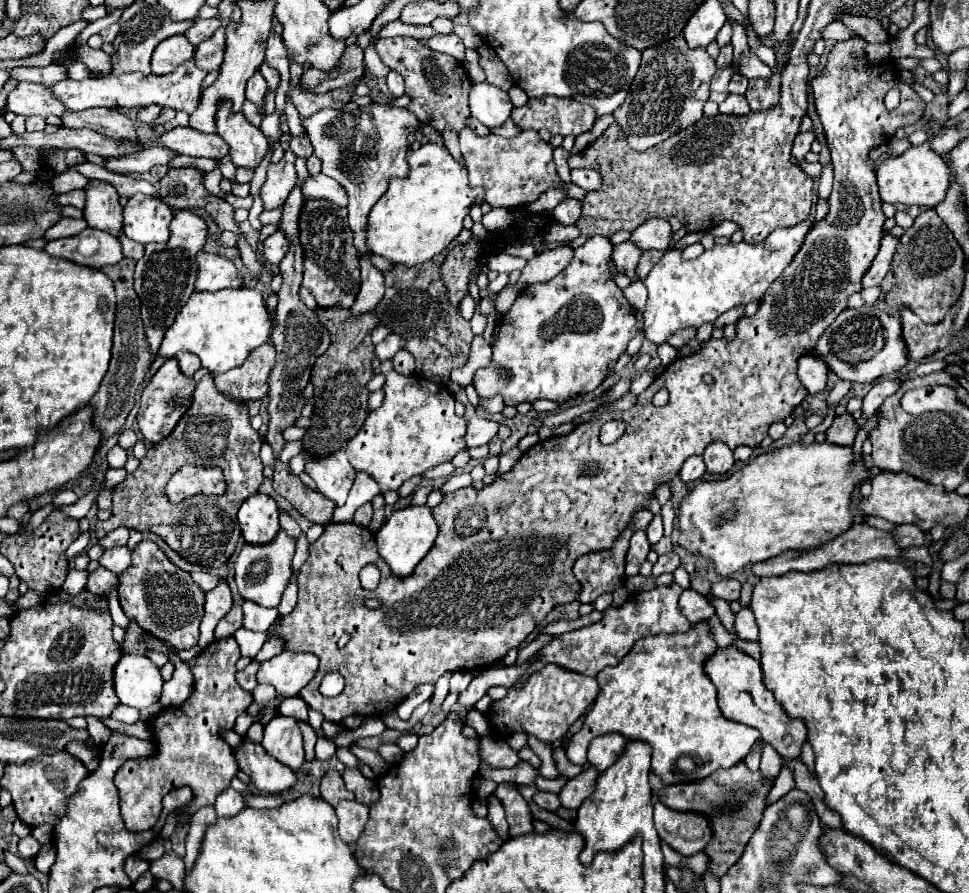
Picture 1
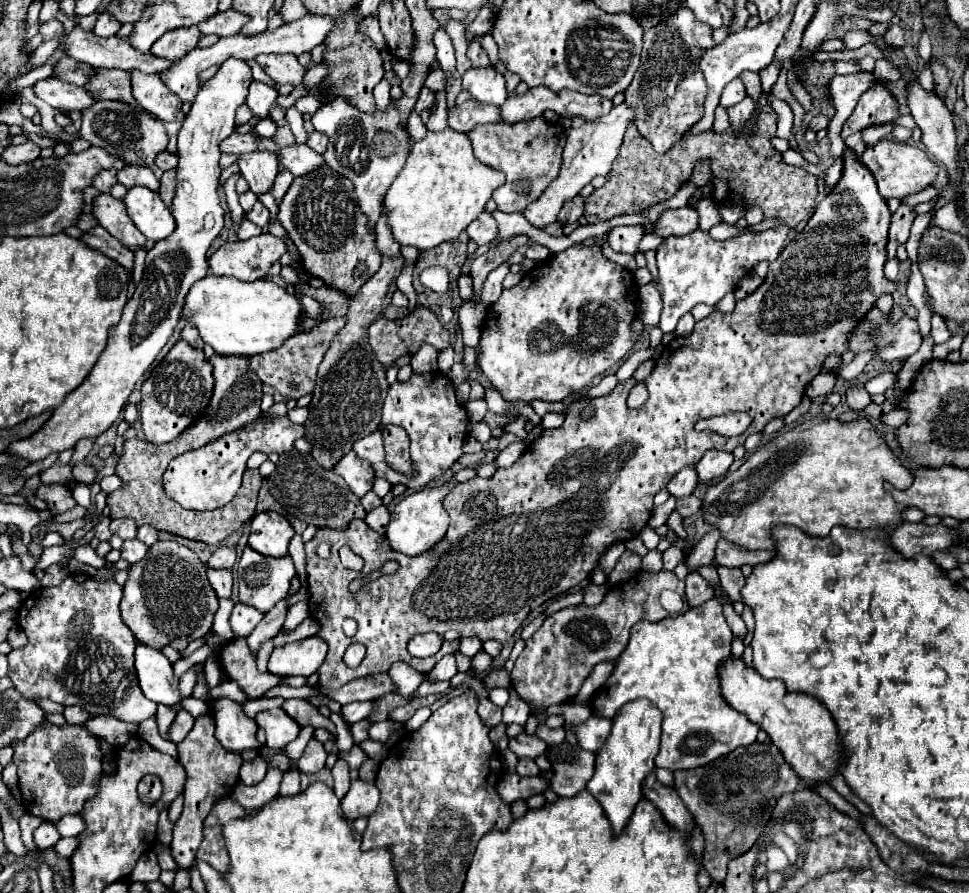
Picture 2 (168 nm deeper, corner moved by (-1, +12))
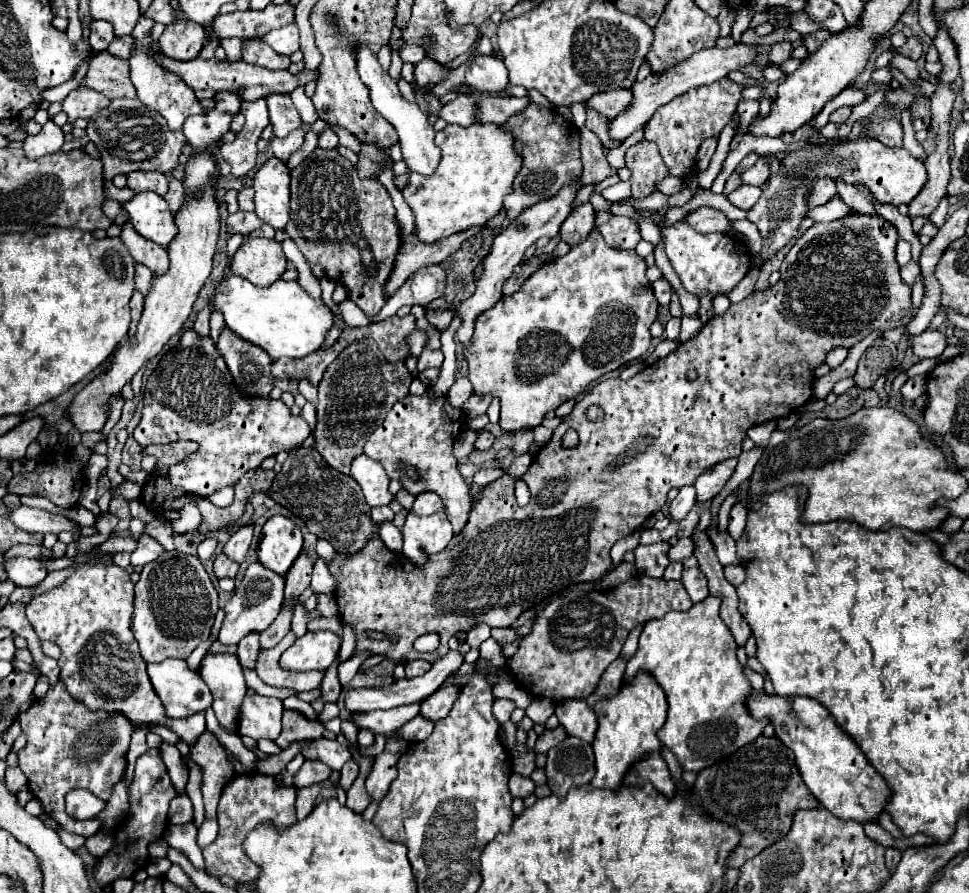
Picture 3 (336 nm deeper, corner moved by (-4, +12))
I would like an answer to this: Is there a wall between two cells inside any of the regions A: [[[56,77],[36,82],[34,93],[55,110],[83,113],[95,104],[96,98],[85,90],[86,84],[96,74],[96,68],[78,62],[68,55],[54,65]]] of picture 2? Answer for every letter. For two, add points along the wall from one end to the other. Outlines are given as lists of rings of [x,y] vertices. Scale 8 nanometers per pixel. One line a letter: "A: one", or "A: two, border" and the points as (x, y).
A: two, border (56, 77), (70, 83), (84, 87)

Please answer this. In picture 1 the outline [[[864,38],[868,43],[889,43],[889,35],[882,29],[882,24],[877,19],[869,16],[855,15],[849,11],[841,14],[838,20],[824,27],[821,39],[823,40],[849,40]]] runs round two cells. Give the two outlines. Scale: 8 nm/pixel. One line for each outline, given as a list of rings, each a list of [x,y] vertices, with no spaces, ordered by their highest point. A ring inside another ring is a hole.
[[[849,11],[847,14],[839,15],[838,20],[868,43],[889,43],[889,35],[882,29],[882,24],[877,19],[855,15]]]
[[[833,20],[833,23],[827,24],[827,27],[824,27],[821,39],[823,40],[849,40],[853,38],[858,38],[854,31],[851,28],[847,28],[839,20]]]

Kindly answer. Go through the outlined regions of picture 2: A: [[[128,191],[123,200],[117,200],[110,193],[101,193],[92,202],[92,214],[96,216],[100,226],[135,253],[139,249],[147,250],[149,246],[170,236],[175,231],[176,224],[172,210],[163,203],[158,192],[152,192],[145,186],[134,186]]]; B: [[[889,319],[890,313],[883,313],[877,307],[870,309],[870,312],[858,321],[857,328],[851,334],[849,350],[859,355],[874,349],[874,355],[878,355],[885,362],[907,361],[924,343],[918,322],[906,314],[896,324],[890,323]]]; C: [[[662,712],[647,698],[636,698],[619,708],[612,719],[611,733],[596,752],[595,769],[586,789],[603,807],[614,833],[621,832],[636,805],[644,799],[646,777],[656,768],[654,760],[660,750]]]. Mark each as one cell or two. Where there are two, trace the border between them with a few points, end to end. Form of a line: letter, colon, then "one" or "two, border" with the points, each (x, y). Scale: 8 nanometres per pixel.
A: two, border (122, 200), (126, 214), (149, 245)
B: one
C: one

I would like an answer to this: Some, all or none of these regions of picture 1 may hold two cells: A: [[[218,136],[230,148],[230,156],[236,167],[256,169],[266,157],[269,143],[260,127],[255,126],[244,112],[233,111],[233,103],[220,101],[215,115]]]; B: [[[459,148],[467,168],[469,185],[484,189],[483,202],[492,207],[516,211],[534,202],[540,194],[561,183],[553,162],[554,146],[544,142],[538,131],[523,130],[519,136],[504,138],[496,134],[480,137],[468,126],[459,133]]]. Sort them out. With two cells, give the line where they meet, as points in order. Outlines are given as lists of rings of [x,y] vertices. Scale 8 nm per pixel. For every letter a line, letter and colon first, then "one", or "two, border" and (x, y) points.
A: one
B: one

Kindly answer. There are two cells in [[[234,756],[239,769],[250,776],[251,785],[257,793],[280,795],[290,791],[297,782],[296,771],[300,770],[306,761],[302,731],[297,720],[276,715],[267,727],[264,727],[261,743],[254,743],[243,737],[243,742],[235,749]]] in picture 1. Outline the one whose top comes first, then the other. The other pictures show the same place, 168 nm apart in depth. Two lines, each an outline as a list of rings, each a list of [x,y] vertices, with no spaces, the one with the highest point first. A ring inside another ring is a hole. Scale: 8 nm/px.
[[[276,715],[264,727],[261,746],[269,756],[295,773],[306,761],[302,731],[297,720],[291,717]]]
[[[243,737],[234,756],[239,769],[250,776],[251,785],[257,793],[280,795],[290,791],[297,782],[292,768],[269,756],[261,743],[254,743]]]

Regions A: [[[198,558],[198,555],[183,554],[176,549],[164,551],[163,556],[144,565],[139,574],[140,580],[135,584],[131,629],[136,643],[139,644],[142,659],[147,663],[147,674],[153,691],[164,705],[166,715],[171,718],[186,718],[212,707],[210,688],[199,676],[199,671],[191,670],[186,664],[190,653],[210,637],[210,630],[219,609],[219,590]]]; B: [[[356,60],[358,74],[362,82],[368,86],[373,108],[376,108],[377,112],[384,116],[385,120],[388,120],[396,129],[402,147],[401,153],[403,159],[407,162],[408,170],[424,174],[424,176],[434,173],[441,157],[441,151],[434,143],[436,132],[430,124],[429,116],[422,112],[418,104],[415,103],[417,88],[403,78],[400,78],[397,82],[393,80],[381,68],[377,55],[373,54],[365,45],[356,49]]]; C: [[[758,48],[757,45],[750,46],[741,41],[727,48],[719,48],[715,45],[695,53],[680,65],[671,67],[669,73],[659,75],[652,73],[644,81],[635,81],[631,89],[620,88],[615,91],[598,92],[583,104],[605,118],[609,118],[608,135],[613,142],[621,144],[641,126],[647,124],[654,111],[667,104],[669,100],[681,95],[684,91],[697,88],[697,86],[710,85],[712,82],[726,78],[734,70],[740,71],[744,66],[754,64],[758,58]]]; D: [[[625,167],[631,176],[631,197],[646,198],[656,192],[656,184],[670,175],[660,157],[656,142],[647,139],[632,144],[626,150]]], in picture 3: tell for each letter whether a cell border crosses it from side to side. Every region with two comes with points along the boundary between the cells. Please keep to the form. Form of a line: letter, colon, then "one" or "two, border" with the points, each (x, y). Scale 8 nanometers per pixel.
A: two, border (185, 659), (168, 657), (157, 662), (147, 663)
B: two, border (397, 82), (399, 92), (408, 101), (414, 102)
C: two, border (631, 89), (632, 98), (630, 102), (619, 113), (609, 119)
D: one

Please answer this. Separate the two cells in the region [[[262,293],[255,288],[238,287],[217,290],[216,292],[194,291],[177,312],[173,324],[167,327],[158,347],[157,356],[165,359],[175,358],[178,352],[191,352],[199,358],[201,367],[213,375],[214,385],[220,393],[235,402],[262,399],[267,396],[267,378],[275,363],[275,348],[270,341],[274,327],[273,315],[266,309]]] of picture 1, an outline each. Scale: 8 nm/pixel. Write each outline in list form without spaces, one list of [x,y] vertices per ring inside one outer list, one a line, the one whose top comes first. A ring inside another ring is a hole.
[[[238,287],[217,290],[216,292],[194,291],[177,312],[173,324],[167,327],[164,337],[158,347],[157,356],[165,359],[175,358],[178,352],[191,352],[199,358],[201,367],[210,375],[222,374],[231,368],[236,368],[245,362],[247,357],[255,351],[256,347],[267,343],[274,327],[273,315],[266,309],[262,293],[255,288]]]
[[[269,340],[256,347],[240,366],[213,375],[214,385],[220,393],[235,402],[262,399],[269,390],[267,378],[275,359],[275,348]]]

